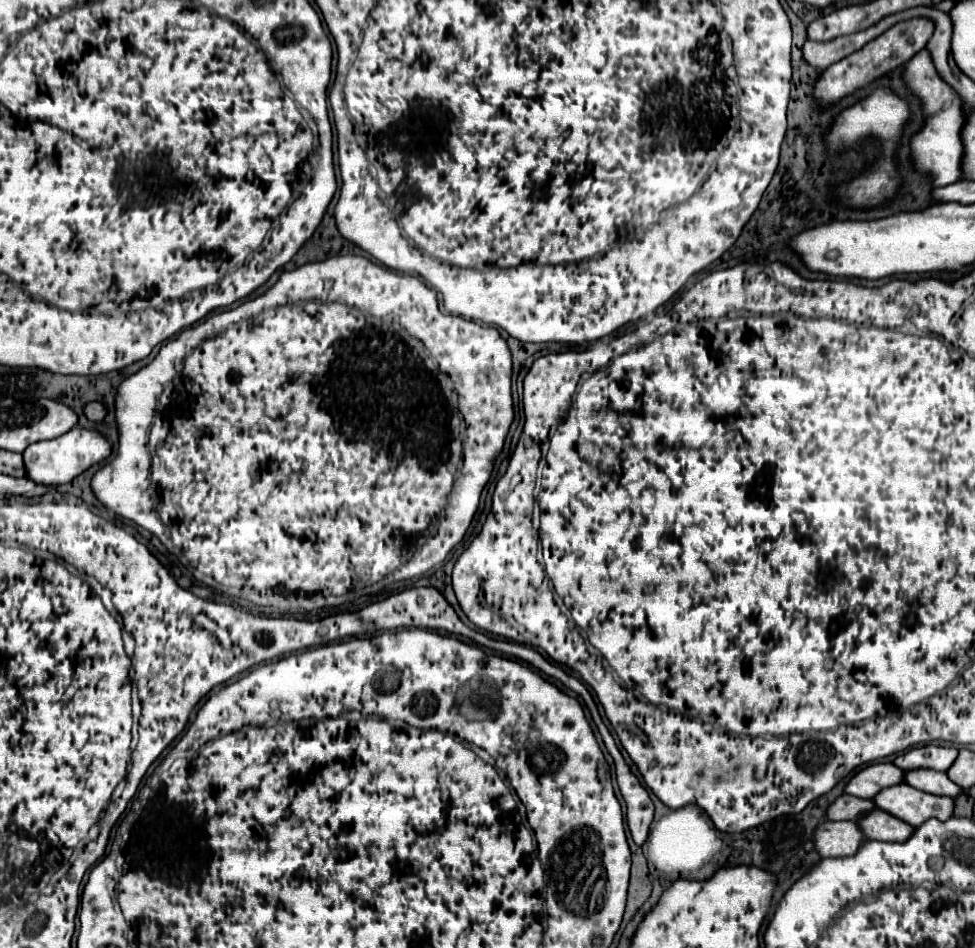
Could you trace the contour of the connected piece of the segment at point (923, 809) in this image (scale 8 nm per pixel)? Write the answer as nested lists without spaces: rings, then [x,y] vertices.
[[[895,784],[895,788],[883,788],[879,796],[871,798],[877,808],[889,812],[891,816],[911,824],[921,826],[929,818],[947,820],[953,814],[953,798],[935,796],[911,788],[909,784]]]

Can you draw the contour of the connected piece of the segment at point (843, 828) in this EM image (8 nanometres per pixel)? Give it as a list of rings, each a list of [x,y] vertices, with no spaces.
[[[821,822],[813,830],[813,844],[821,858],[827,856],[851,856],[857,852],[865,836],[855,822]]]

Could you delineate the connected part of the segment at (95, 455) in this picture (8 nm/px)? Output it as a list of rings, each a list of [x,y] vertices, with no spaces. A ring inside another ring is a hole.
[[[73,428],[71,432],[65,432],[63,436],[55,440],[45,440],[39,444],[31,444],[27,452],[23,452],[23,464],[27,464],[27,478],[43,484],[43,486],[59,486],[65,482],[71,482],[75,476],[79,476],[83,470],[93,466],[95,462],[105,460],[111,454],[111,444],[105,436],[93,430]]]

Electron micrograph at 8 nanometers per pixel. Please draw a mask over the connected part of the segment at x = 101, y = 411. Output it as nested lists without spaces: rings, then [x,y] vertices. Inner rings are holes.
[[[89,402],[85,408],[83,408],[83,414],[87,416],[87,420],[93,420],[93,422],[99,422],[105,418],[105,406],[101,402]]]

